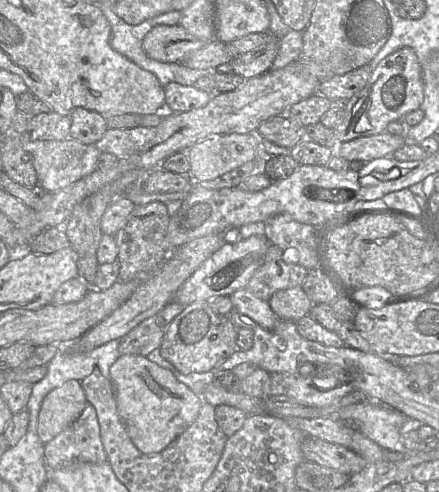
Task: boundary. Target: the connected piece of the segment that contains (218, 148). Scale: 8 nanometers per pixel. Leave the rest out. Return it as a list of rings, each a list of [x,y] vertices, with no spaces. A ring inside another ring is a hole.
[[[249,133],[211,135],[184,150],[190,163],[189,176],[196,182],[213,180],[253,160],[257,147],[257,139]]]

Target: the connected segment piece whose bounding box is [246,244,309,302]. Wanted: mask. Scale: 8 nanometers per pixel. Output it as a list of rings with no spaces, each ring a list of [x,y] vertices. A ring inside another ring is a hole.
[[[270,244],[263,264],[254,272],[246,288],[268,302],[279,290],[301,286],[308,271],[301,265],[285,262],[282,250]]]

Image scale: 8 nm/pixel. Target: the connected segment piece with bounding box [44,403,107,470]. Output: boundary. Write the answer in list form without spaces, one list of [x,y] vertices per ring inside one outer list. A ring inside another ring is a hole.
[[[87,403],[74,423],[44,445],[44,459],[48,470],[59,470],[73,462],[101,464],[107,461],[92,405]]]

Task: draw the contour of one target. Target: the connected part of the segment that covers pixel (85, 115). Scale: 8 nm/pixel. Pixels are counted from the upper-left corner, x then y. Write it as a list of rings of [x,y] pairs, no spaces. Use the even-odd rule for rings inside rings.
[[[82,107],[70,114],[69,137],[83,144],[96,144],[108,129],[107,118],[102,114]]]

